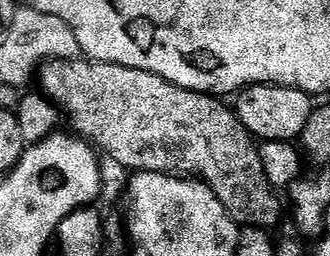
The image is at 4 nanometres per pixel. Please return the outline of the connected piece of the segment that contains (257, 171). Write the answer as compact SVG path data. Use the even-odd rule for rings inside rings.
M79 58L76 60L48 60L45 64L37 69L38 84L41 95L47 100L53 102L59 109L66 111L66 116L70 119L70 124L75 133L81 139L89 142L103 157L111 156L116 163L122 168L130 168L131 173L135 172L165 172L172 176L180 176L183 178L197 178L201 183L207 184L212 190L212 194L216 194L216 198L220 198L220 202L224 206L224 210L229 214L235 224L245 226L247 228L260 228L263 230L273 230L279 227L278 218L284 214L284 204L278 201L279 193L268 182L268 178L264 174L264 166L260 162L260 154L258 153L259 145L256 143L245 126L236 118L233 107L229 103L223 102L221 99L215 98L213 95L204 92L193 92L187 88L181 88L175 84L170 84L164 78L160 78L151 72L144 70L136 70L128 66L120 66L119 64L109 64L103 60L89 60Z

